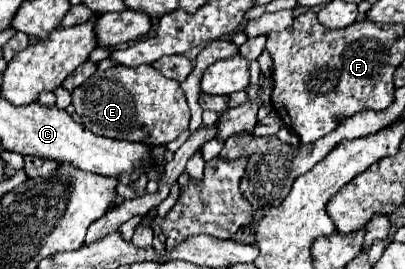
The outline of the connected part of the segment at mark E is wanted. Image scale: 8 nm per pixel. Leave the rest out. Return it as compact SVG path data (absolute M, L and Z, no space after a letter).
M112 66L104 72L94 72L86 84L72 92L72 104L82 124L94 134L126 142L146 142L150 146L176 140L190 122L190 108L180 82L166 78L154 66Z

